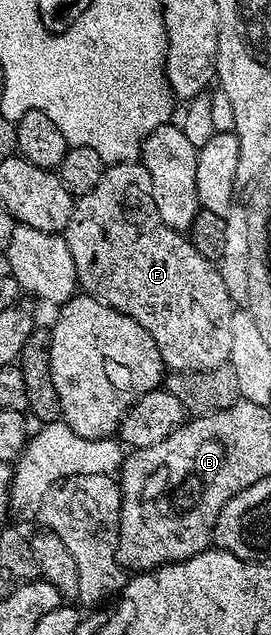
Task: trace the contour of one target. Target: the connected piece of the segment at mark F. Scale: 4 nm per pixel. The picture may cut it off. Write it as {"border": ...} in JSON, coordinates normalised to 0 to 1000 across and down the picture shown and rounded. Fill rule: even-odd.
{"border":[[[517,255],[399,260],[380,280],[365,280],[365,293],[273,313],[262,350],[247,350],[232,370],[277,406],[295,458],[513,507],[513,513],[557,526],[613,581],[731,586],[801,580],[841,569],[867,480],[838,450],[823,450],[812,420],[749,406],[708,378],[620,359],[601,343],[587,343],[557,299],[557,274],[542,274]]]}

